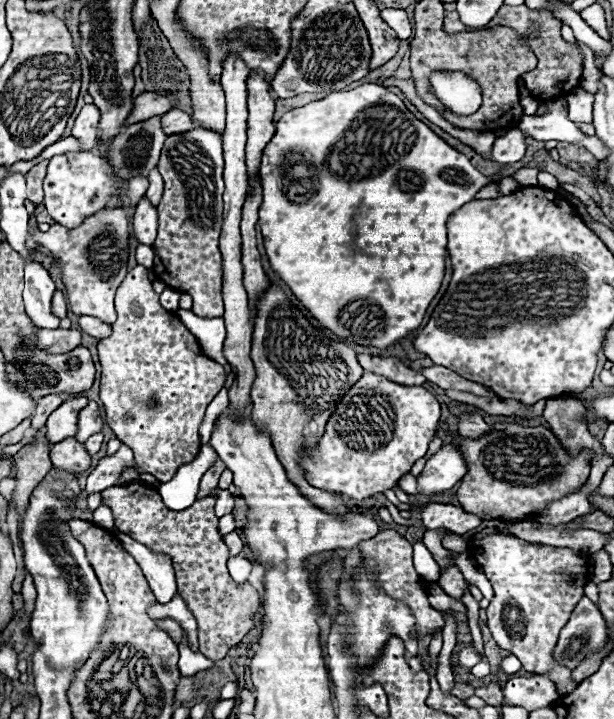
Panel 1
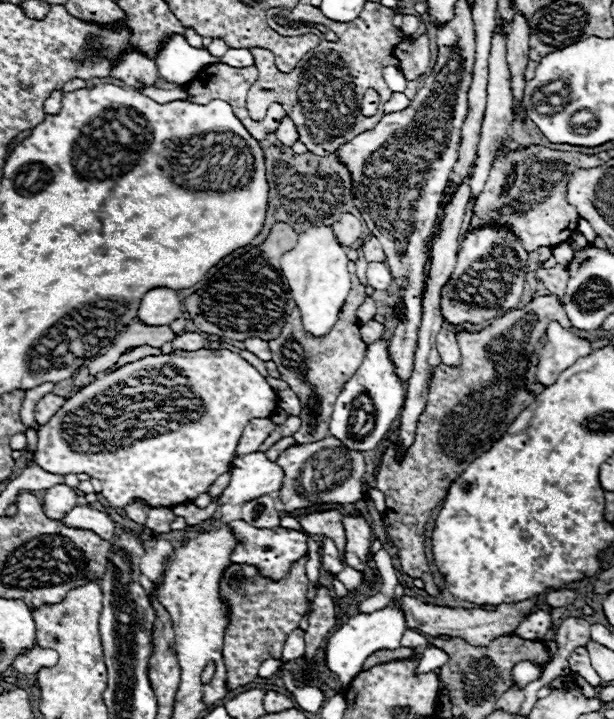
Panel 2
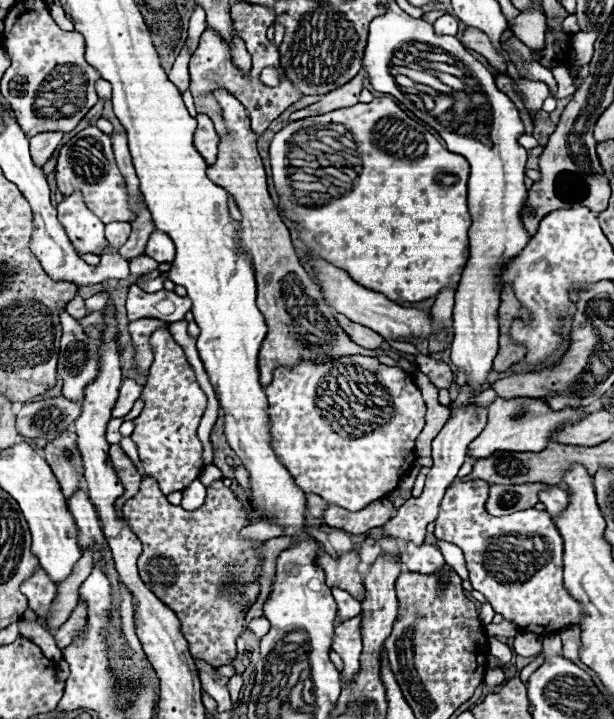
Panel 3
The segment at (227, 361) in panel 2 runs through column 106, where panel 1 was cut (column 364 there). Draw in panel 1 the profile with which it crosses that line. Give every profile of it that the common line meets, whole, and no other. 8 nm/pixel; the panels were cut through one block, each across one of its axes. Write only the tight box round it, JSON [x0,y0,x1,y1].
[300,372,440,500]

